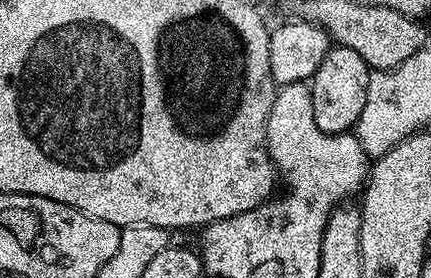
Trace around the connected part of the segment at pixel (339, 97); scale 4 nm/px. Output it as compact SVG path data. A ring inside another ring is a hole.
M338 45L326 49L325 56L311 79L313 119L322 134L336 136L356 127L367 100L370 73L369 65L363 56L359 56L359 52L351 52L351 48Z

